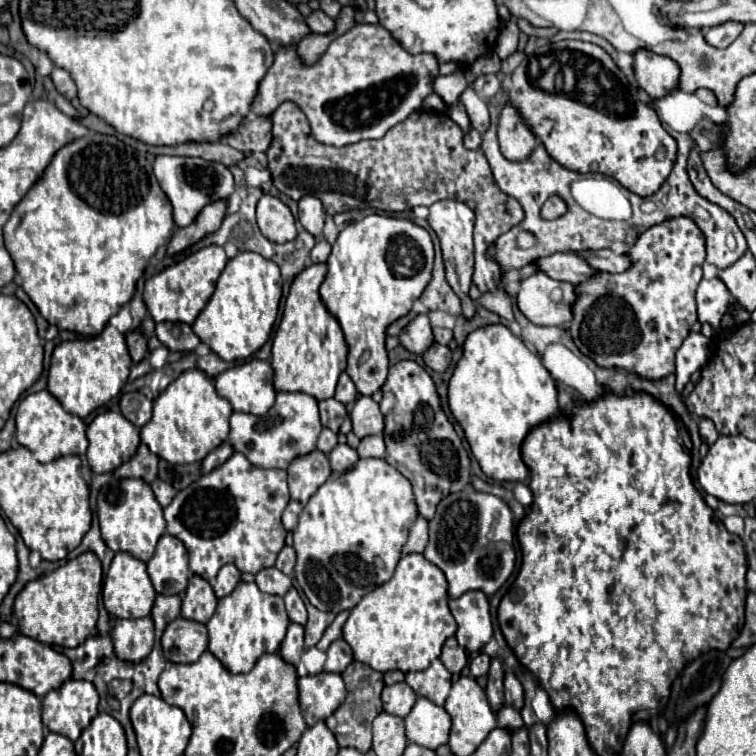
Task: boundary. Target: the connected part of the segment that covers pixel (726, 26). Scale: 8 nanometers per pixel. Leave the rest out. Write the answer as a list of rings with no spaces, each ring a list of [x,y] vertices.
[[[722,22],[718,26],[706,28],[704,36],[706,36],[706,42],[710,42],[712,46],[724,48],[724,46],[730,46],[738,38],[742,28],[744,28],[744,24],[740,24],[740,22]]]

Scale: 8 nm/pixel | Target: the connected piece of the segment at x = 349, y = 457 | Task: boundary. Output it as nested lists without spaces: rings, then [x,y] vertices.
[[[338,444],[338,446],[328,454],[328,458],[330,458],[332,470],[336,470],[336,472],[348,470],[348,468],[352,468],[352,466],[358,462],[356,450],[350,448],[348,444]]]

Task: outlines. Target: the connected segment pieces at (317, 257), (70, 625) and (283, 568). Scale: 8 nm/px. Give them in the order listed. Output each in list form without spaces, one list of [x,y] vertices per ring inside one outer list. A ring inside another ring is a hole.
[[[320,240],[316,242],[316,246],[312,248],[312,262],[326,262],[328,260],[328,254],[330,254],[330,244],[326,240]]]
[[[84,552],[50,574],[28,582],[14,602],[18,630],[38,642],[62,648],[80,646],[98,620],[98,598],[102,592],[102,566],[96,554]]]
[[[284,546],[278,554],[278,560],[276,560],[276,568],[284,574],[292,574],[294,570],[294,564],[296,564],[296,552],[292,546]]]

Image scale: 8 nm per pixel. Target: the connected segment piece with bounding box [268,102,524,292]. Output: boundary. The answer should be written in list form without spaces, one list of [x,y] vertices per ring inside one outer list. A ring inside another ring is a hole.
[[[294,102],[280,104],[276,114],[272,114],[272,124],[274,140],[268,150],[268,168],[274,186],[282,194],[292,200],[316,194],[328,214],[350,208],[402,212],[414,206],[432,206],[438,200],[464,202],[476,214],[474,284],[480,292],[490,292],[500,286],[500,270],[496,270],[496,262],[488,258],[486,250],[500,234],[504,234],[504,230],[510,230],[524,220],[524,210],[514,198],[496,190],[482,150],[468,150],[462,146],[460,138],[464,134],[446,112],[412,112],[406,120],[392,126],[384,138],[356,142],[344,148],[316,142],[304,112]]]

